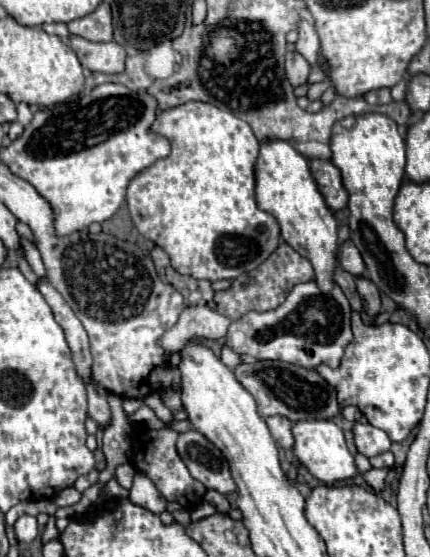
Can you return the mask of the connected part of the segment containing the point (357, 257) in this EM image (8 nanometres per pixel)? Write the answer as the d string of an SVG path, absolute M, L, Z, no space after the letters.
M345 241L341 247L341 267L351 273L355 279L363 277L365 273L365 263L361 259L361 253L355 249L353 241Z

